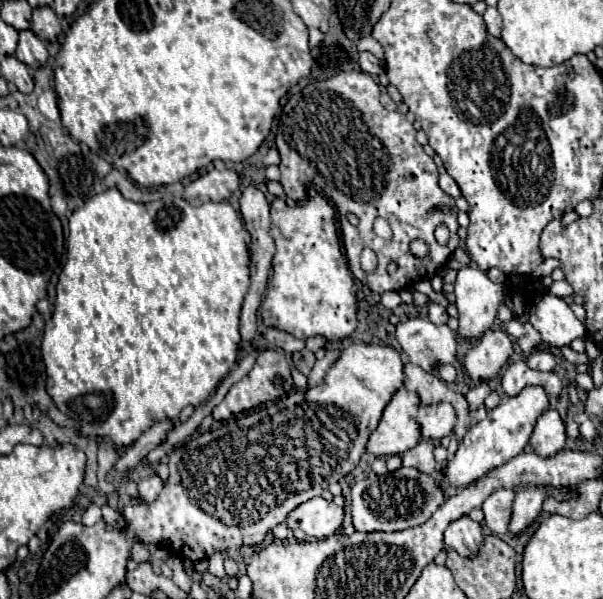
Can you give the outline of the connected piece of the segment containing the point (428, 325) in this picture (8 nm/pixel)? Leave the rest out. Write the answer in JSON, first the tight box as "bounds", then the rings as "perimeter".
{"bounds":[396,319,456,373],"perimeter":[[[408,319],[396,327],[396,339],[404,355],[426,373],[456,359],[456,333],[448,325],[434,325],[428,319]]]}

